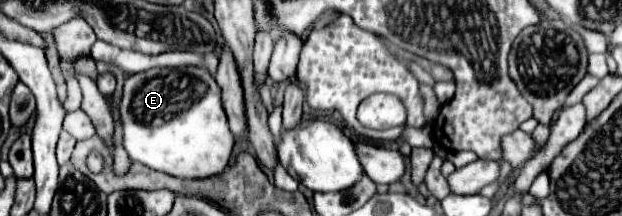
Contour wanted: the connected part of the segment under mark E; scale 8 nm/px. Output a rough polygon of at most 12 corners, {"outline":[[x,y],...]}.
{"outline":[[204,68],[132,74],[130,160],[178,178],[226,170],[234,148]]}

